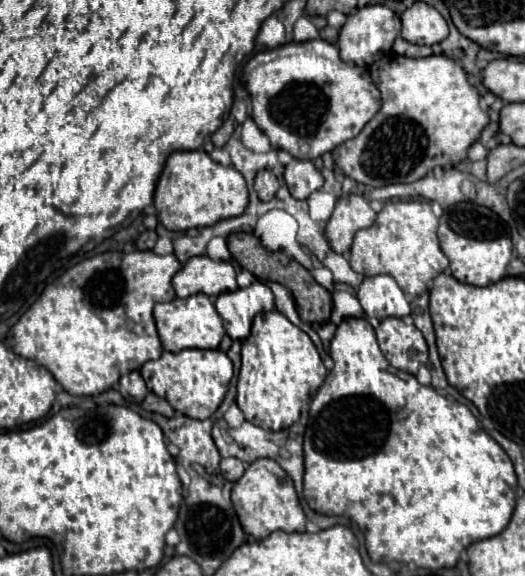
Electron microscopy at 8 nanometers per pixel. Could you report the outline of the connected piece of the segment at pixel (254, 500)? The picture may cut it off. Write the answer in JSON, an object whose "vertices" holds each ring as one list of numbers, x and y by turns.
{"vertices":[[261,458,249,464,245,474,233,484,231,500,243,530,253,538,267,538,275,530,283,532,303,532,307,524,307,516,299,504,293,480,283,472,283,468,271,460]]}

